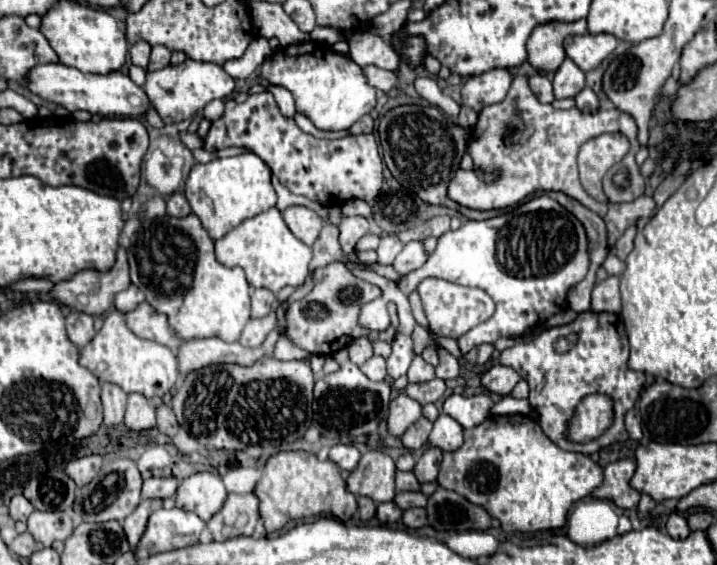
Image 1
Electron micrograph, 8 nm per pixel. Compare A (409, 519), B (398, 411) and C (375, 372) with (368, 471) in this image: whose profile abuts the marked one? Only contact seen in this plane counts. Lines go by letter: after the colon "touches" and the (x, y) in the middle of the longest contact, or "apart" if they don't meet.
A: apart
B: apart
C: apart

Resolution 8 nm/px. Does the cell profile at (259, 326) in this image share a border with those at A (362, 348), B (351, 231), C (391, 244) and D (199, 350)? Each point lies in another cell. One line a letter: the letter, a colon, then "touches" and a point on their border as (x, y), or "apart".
A: apart
B: apart
C: apart
D: touches (248, 346)

